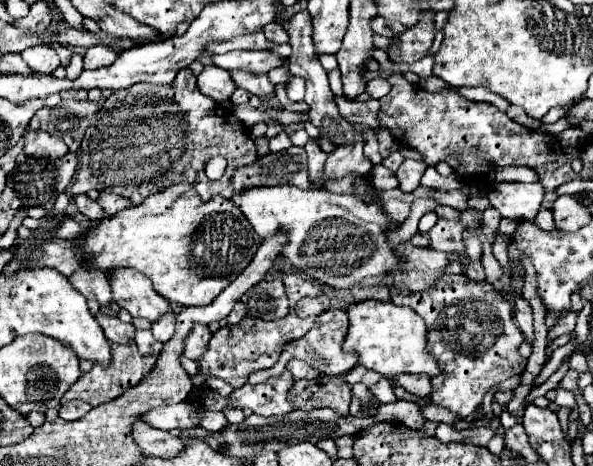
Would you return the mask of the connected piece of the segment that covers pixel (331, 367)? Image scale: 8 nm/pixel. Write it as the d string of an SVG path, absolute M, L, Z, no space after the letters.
M329 308L329 310L325 310L325 312L321 312L317 316L313 328L307 332L305 338L289 342L283 348L283 352L287 352L287 356L291 356L291 358L307 362L311 368L317 368L321 374L335 374L335 376L337 374L345 374L357 364L357 356L355 354L345 354L341 350L341 342L343 342L345 334L347 334L347 328L349 328L347 312L339 310L339 308Z

